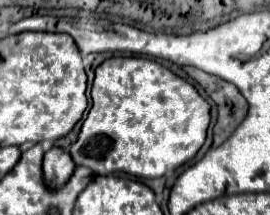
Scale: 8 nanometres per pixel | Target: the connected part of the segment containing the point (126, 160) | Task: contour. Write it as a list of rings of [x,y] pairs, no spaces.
[[[111,57],[103,61],[95,71],[91,99],[91,111],[83,121],[79,139],[71,145],[69,153],[77,165],[91,167],[97,175],[125,171],[141,179],[153,179],[161,177],[167,171],[175,171],[197,155],[197,151],[205,143],[207,127],[211,123],[211,107],[191,83],[187,83],[161,63],[143,57]]]

